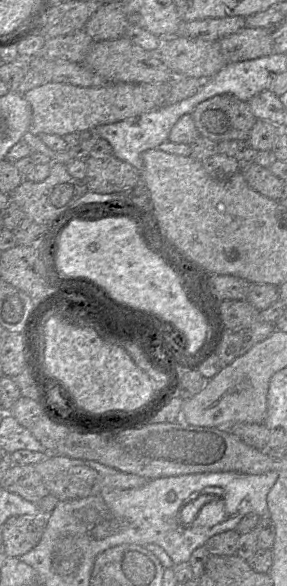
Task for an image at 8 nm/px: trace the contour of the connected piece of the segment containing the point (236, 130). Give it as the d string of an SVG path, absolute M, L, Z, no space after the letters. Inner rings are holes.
M221 94L199 103L192 112L200 136L216 143L247 141L256 118L248 102Z

